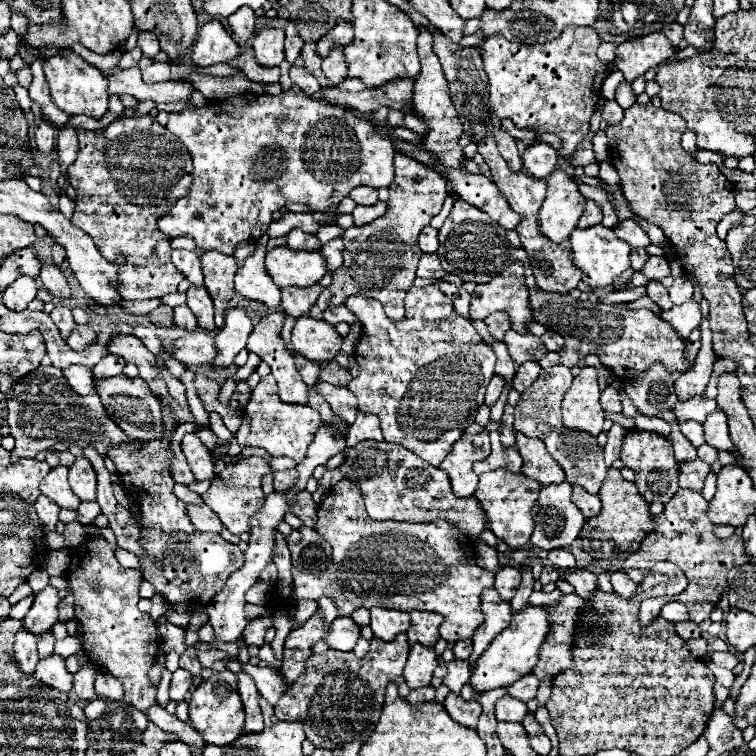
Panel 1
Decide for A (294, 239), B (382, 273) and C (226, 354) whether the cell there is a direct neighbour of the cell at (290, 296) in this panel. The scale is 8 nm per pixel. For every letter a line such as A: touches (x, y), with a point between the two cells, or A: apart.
A: apart
B: touches (318, 295)
C: apart

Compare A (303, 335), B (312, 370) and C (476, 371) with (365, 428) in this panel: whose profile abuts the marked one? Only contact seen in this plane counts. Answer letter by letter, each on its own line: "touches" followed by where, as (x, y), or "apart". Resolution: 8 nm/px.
A: apart
B: apart
C: touches (378, 419)

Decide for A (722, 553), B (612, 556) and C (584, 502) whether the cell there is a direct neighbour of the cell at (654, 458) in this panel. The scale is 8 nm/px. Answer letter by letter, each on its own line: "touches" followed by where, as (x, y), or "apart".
A: touches (672, 496)
B: touches (641, 493)
C: apart

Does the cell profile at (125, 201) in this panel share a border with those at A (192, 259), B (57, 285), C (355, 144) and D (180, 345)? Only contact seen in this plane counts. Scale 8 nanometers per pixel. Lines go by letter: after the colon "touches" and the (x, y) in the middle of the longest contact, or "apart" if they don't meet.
A: touches (176, 266)
B: apart
C: touches (187, 189)
D: apart

